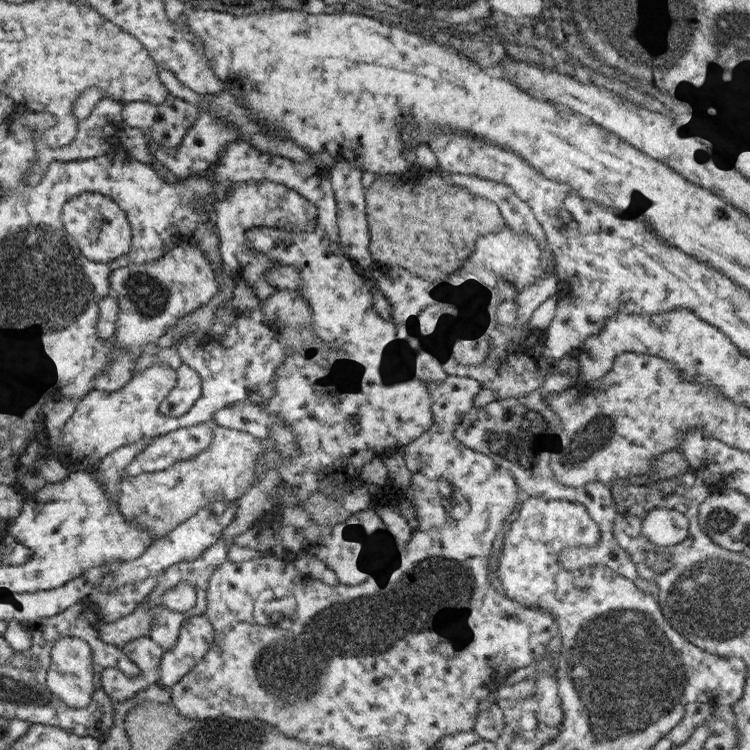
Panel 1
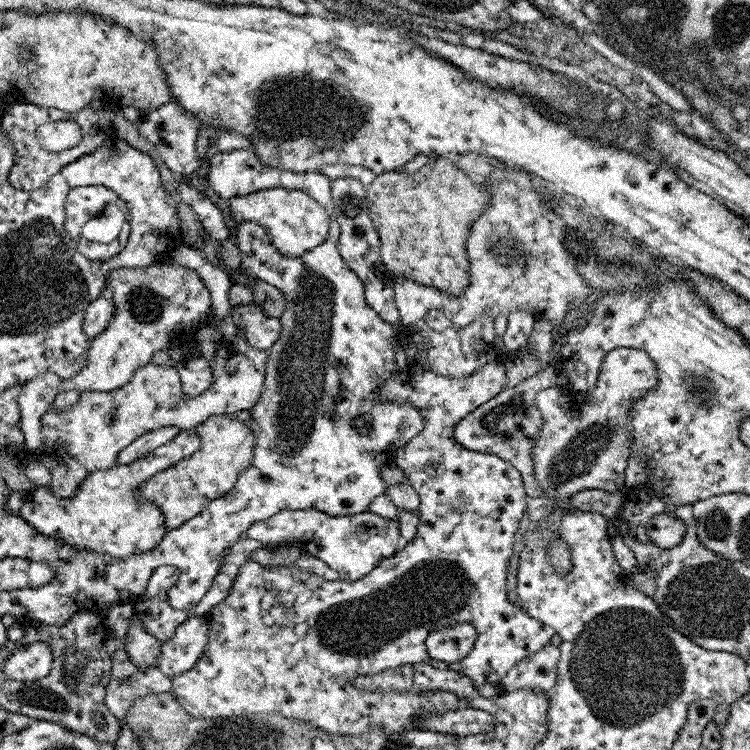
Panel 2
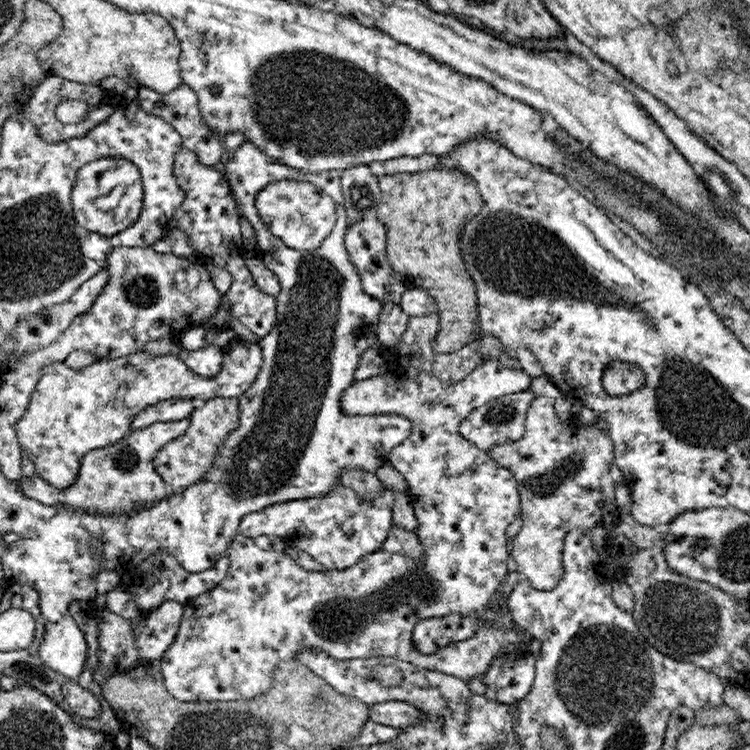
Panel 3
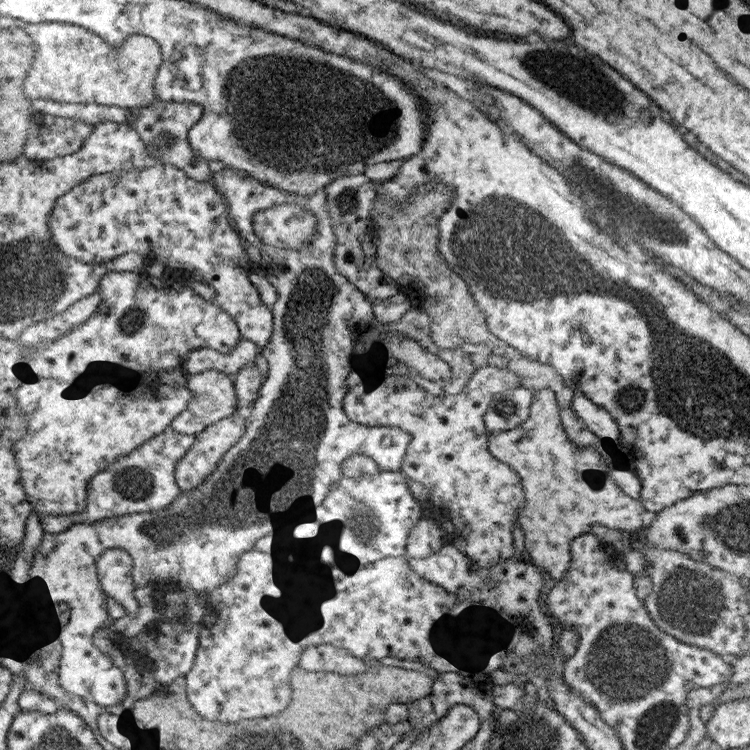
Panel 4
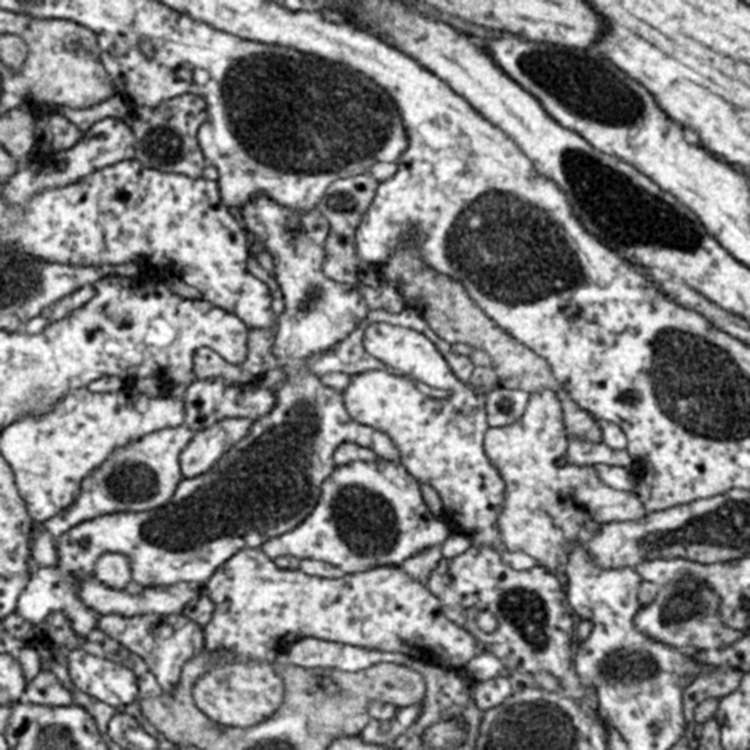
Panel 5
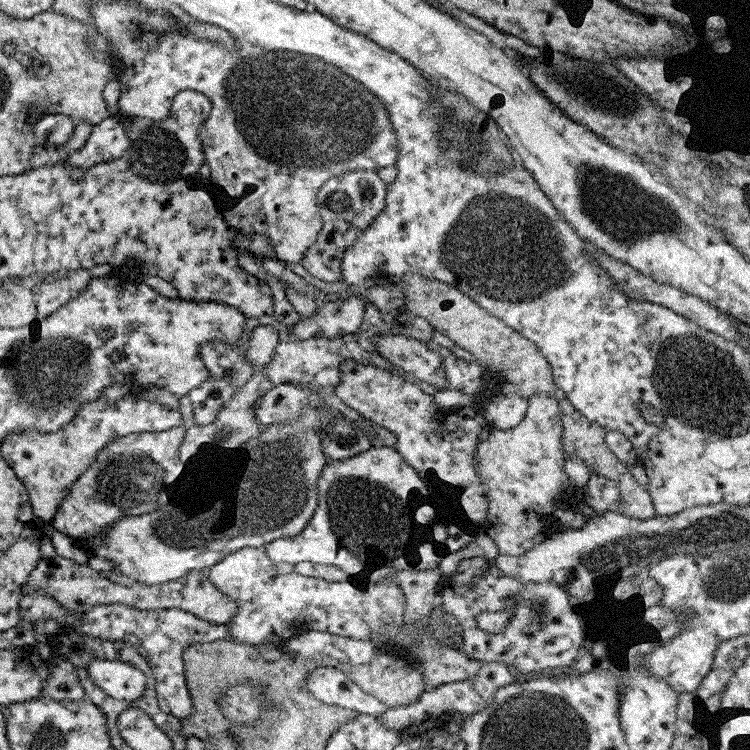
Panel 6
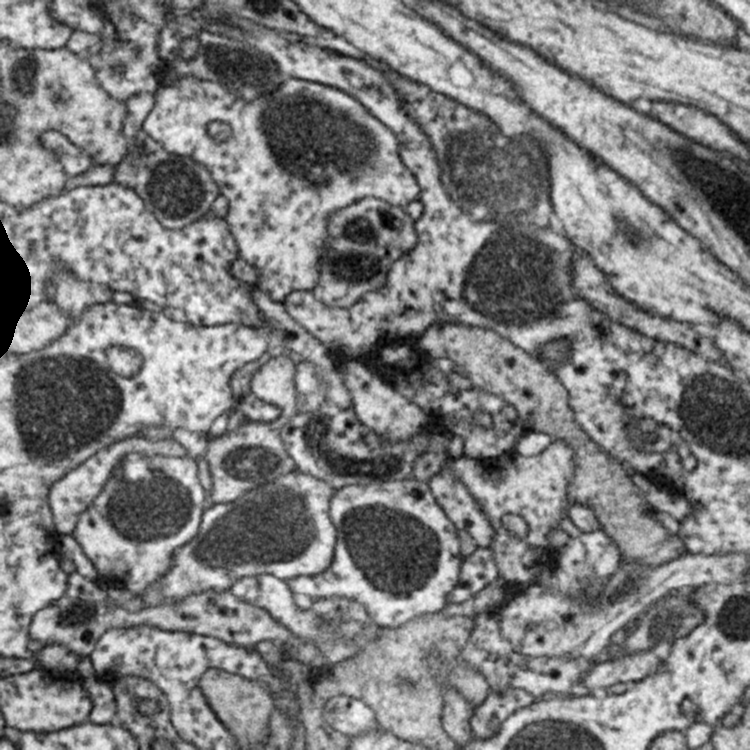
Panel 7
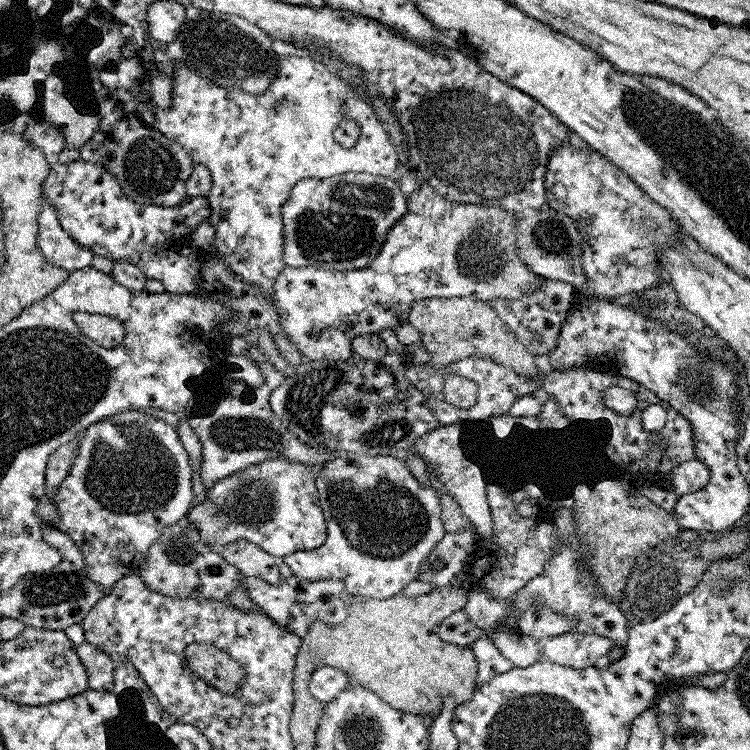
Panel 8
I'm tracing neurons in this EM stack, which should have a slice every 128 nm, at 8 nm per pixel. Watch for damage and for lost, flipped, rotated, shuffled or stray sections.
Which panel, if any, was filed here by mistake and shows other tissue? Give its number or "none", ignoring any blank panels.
none

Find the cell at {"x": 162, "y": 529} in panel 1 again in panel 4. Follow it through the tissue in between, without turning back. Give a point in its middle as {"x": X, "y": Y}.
{"x": 201, "y": 461}

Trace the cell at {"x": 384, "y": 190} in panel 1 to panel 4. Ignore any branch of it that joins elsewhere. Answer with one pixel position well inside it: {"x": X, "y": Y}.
{"x": 405, "y": 248}

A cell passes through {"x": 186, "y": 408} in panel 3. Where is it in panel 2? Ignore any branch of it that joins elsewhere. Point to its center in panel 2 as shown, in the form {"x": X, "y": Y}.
{"x": 149, "y": 440}

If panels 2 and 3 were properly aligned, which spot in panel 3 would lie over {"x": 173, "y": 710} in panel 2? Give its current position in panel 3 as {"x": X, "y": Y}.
{"x": 148, "y": 690}

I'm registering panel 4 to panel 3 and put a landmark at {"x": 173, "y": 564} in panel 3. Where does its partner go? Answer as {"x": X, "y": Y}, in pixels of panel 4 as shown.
{"x": 189, "y": 582}

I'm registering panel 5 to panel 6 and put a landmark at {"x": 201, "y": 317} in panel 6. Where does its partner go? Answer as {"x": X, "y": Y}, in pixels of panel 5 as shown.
{"x": 201, "y": 317}

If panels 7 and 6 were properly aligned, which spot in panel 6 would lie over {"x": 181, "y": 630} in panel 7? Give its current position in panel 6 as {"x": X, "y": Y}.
{"x": 164, "y": 601}

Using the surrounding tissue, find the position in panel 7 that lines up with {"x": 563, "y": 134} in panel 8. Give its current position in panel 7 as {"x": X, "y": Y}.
{"x": 583, "y": 165}

